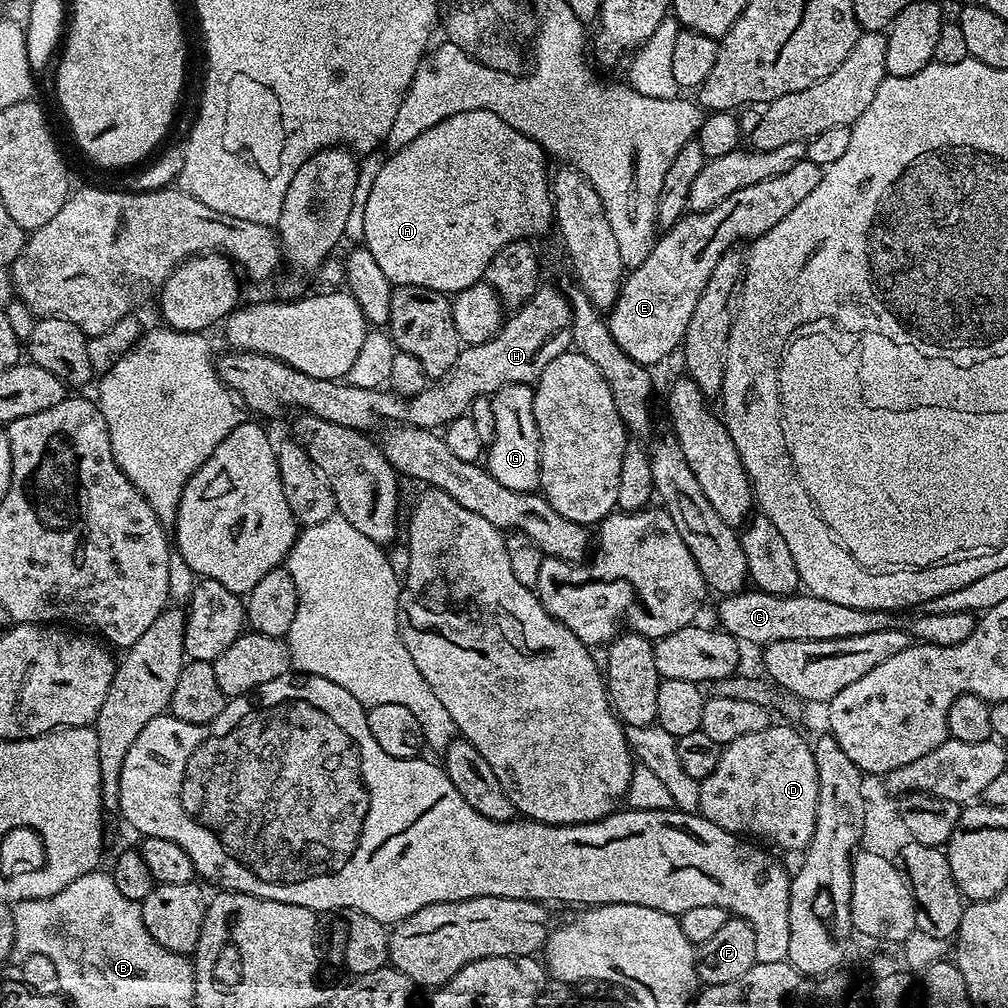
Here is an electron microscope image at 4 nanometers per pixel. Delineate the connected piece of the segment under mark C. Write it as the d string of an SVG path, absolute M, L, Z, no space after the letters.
M741 590L723 597L720 604L719 627L738 642L767 646L783 640L813 640L830 642L834 638L854 638L858 634L874 634L878 630L893 627L891 612L858 610L854 606L842 606L838 602L826 602L811 594L775 596L759 590Z

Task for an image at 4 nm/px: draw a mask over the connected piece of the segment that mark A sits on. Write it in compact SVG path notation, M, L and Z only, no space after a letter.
M466 110L453 116L446 117L438 126L430 126L418 138L410 142L410 146L397 148L391 153L392 157L381 166L368 188L368 197L364 200L364 240L363 247L374 254L378 266L382 266L382 274L390 278L393 285L409 284L410 286L426 286L430 290L438 290L445 294L455 294L466 290L466 286L474 286L485 279L488 267L493 258L506 245L516 240L528 240L532 236L540 236L554 224L552 211L552 186L550 183L549 157L544 147L537 140L522 135L518 130L506 126L498 114L490 110Z

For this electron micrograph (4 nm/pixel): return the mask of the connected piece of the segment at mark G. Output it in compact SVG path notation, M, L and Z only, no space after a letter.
M533 385L502 386L490 399L494 410L494 438L486 448L488 473L509 490L536 492L540 487L540 435L538 422L534 422Z

